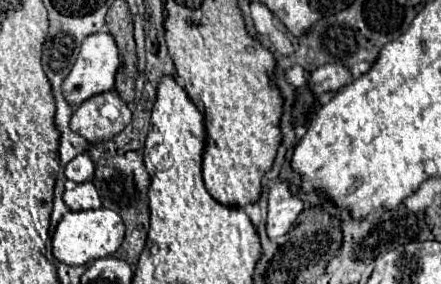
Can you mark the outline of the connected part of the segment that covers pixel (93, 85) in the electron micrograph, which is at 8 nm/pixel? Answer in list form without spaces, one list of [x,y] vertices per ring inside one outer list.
[[[91,33],[83,45],[81,45],[81,51],[79,51],[79,57],[71,69],[71,73],[67,75],[67,79],[63,81],[63,93],[65,93],[65,99],[71,103],[71,105],[81,105],[85,99],[97,95],[97,93],[105,93],[105,91],[111,91],[113,85],[115,85],[115,73],[121,65],[121,59],[119,59],[119,51],[117,51],[117,45],[115,45],[115,39],[111,33]]]

